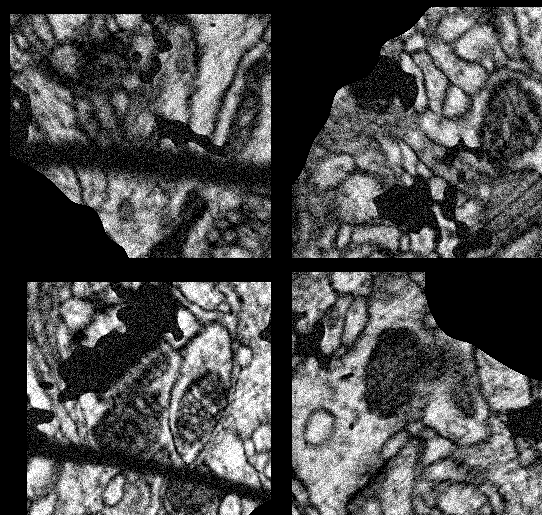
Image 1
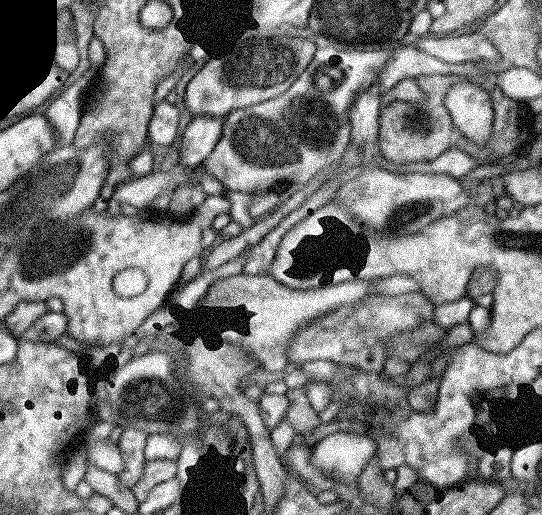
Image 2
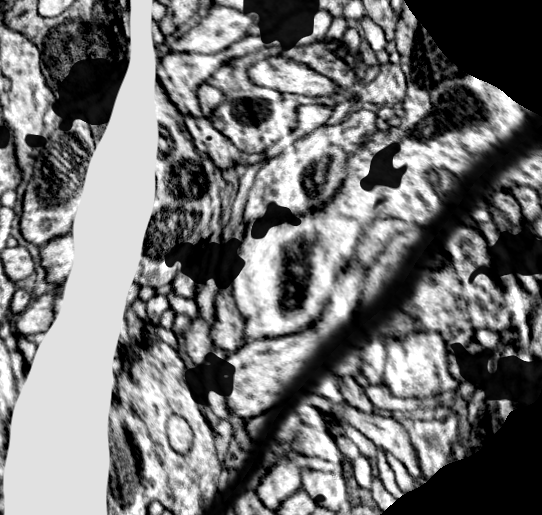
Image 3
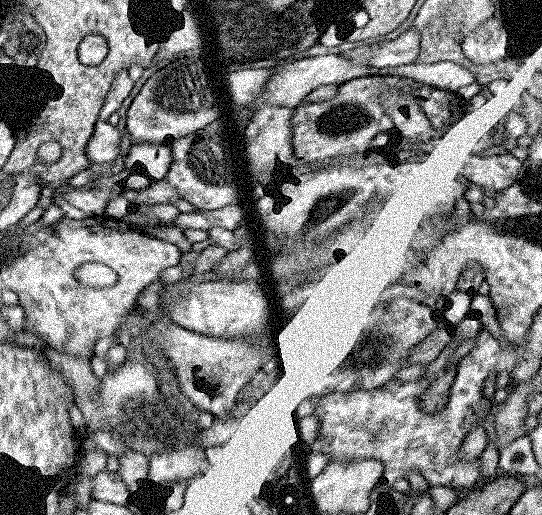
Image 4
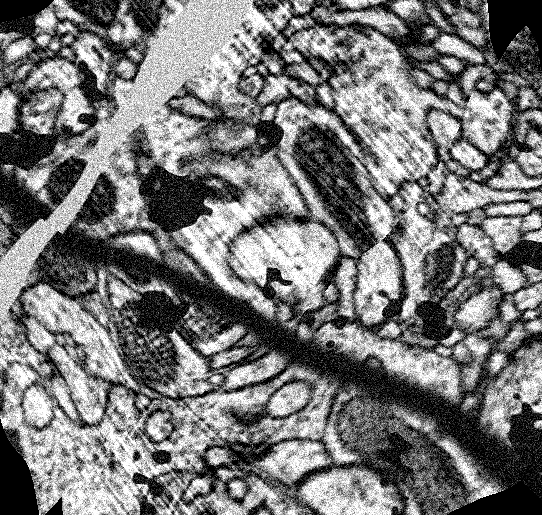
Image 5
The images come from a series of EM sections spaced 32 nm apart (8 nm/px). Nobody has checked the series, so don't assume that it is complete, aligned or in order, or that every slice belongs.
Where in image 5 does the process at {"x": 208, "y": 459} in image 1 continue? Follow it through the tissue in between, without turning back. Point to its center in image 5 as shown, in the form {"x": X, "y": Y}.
{"x": 102, "y": 355}

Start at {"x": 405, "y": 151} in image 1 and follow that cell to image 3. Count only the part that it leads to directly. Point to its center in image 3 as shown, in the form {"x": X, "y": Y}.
{"x": 362, "y": 467}

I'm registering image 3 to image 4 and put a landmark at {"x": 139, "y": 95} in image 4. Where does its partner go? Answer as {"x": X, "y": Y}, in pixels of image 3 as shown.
{"x": 24, "y": 212}

